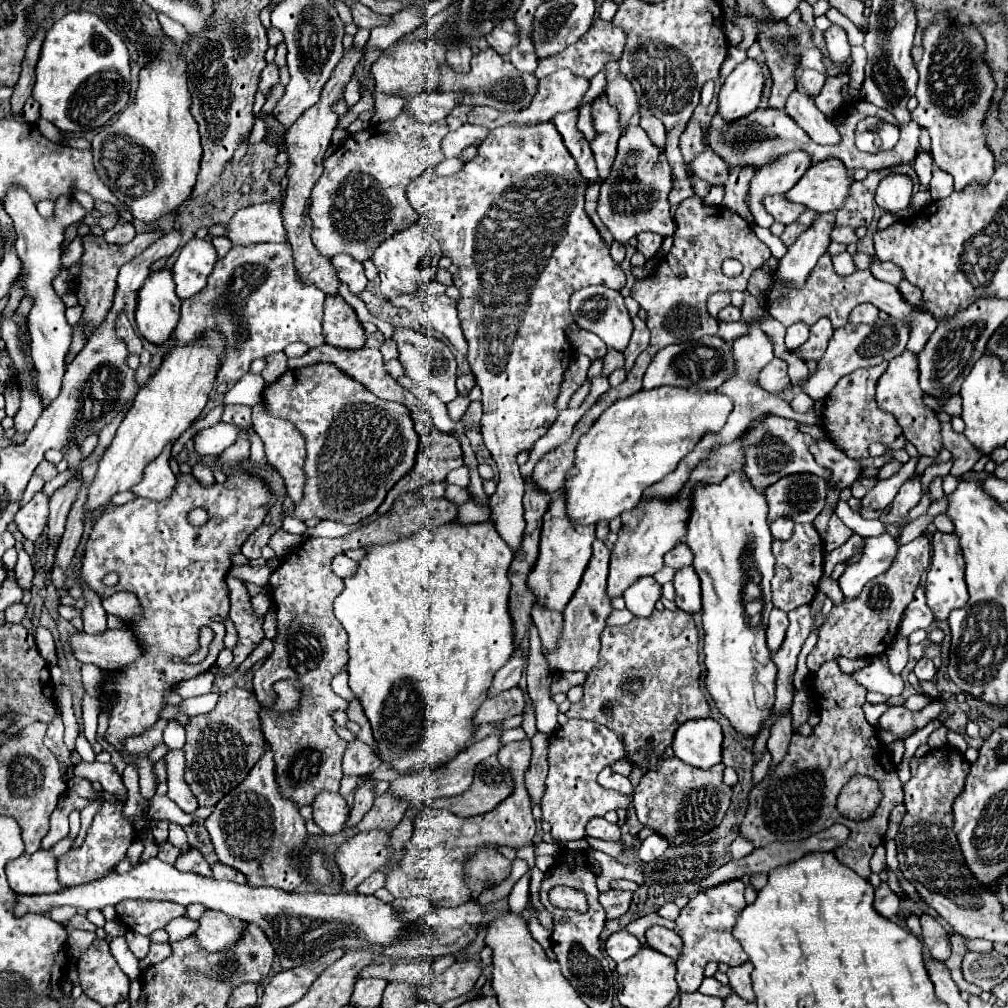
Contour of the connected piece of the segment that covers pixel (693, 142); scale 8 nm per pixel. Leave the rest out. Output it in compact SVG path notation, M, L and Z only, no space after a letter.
M692 118L692 120L688 122L688 126L686 126L686 130L684 130L682 138L680 138L680 146L682 146L684 160L686 160L688 164L696 158L696 154L698 154L702 148L706 148L706 144L704 144L704 132L702 132L702 126L700 126L700 122L698 122L696 118Z

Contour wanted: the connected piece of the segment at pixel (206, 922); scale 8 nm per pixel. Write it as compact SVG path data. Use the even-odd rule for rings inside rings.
M206 910L200 916L200 928L196 930L196 936L208 952L220 952L232 942L236 942L244 932L244 922L238 918L232 918L218 910Z

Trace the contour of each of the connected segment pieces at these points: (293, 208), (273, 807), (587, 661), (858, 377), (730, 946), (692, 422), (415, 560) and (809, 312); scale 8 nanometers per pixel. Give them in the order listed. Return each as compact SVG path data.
M352 46L350 50L344 52L340 64L336 64L328 84L324 86L320 100L300 116L300 120L288 130L288 136L286 136L288 138L286 140L288 142L288 160L290 160L290 168L288 168L288 180L290 182L288 182L288 188L284 192L282 220L284 220L288 244L292 246L292 258L294 258L298 276L304 280L304 284L316 284L324 294L336 294L338 278L336 278L336 272L330 264L330 258L316 252L316 246L310 240L310 232L312 232L312 220L308 216L310 190L322 174L322 158L324 158L326 148L330 146L330 136L332 136L334 128L338 126L340 116L334 112L334 104L344 96L344 88L352 80L354 68L362 60L362 54L364 54L364 50L356 48L356 46Z
M270 748L250 770L248 778L216 804L214 814L206 818L204 826L210 834L218 860L240 870L246 876L248 886L272 886L296 892L306 880L296 862L306 850L308 832L298 806L292 800L284 800L278 790Z
M596 540L592 544L592 558L590 564L582 576L582 582L578 590L574 592L572 600L564 608L564 630L558 638L556 650L548 652L542 648L542 654L548 660L548 670L552 674L560 672L590 672L590 668L598 662L598 650L600 650L600 632L606 626L606 620L610 612L614 610L606 592L606 576L608 576L608 560L610 560L610 550L604 546L602 540Z
M882 362L880 366L874 366L874 368L860 368L848 376L840 378L840 382L834 386L834 390L824 398L824 410L820 414L822 428L828 434L828 438L834 440L834 444L844 454L848 454L852 460L860 462L860 476L866 476L866 478L876 478L880 468L884 464L888 464L888 460L892 460L892 454L880 456L880 458L868 456L868 446L872 442L892 444L902 434L902 428L894 420L894 416L876 406L876 398L874 398L876 382L884 374L884 368L886 368L886 362Z
M732 880L708 890L700 890L688 906L682 908L674 932L682 936L684 948L678 960L678 986L680 992L696 992L704 980L704 966L708 962L726 962L728 966L740 966L748 960L748 954L742 950L742 944L732 936L732 928L736 926L736 916L744 910L744 884L742 880Z
M684 386L640 390L616 400L578 442L578 474L566 480L568 516L574 522L596 524L600 520L612 520L624 510L632 510L642 498L642 492L674 472L678 462L706 434L716 434L724 428L732 406L732 400L720 392Z
M490 522L480 524L442 524L438 528L424 528L420 534L398 540L396 544L386 546L370 546L366 548L368 554L364 560L360 560L360 568L356 576L344 580L344 590L334 600L334 616L340 620L348 634L348 674L350 674L350 690L360 700L366 718L372 724L372 734L376 742L376 754L382 762L390 764L390 768L398 770L400 774L406 774L408 768L412 772L416 770L436 770L442 768L448 760L452 760L458 752L466 750L468 744L474 738L476 728L472 728L472 716L480 708L480 704L486 700L484 692L492 686L492 676L508 662L508 658L514 652L514 636L512 636L512 616L508 616L508 592L510 592L510 580L506 576L508 566L514 558L514 552L500 540L500 534Z
M824 254L816 268L808 274L808 280L806 280L806 286L804 288L792 288L788 289L787 284L781 282L776 273L770 276L770 286L768 286L768 292L766 292L766 302L771 301L770 314L772 318L776 318L778 322L782 322L786 328L796 324L796 322L804 322L808 326L814 326L822 316L830 318L832 322L832 328L840 328L846 324L848 320L848 314L852 312L852 308L856 308L858 304L862 302L870 302L874 304L878 310L886 312L888 316L894 316L894 318L906 318L910 316L912 318L912 334L910 334L910 342L908 342L908 350L912 352L922 352L924 344L930 340L932 332L936 330L938 326L937 320L934 320L930 314L922 314L922 312L916 312L914 306L910 306L908 302L904 302L904 298L900 296L898 288L892 286L892 284L884 284L880 280L876 280L872 276L870 270L856 270L854 274L850 276L838 276L832 268L832 262L830 262L830 256Z

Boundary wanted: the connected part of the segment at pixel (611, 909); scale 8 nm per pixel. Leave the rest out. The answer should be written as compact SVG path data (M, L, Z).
M610 889L608 892L602 892L602 894L600 894L600 904L604 906L608 920L620 918L622 914L626 914L632 899L633 892L631 891L618 891Z

